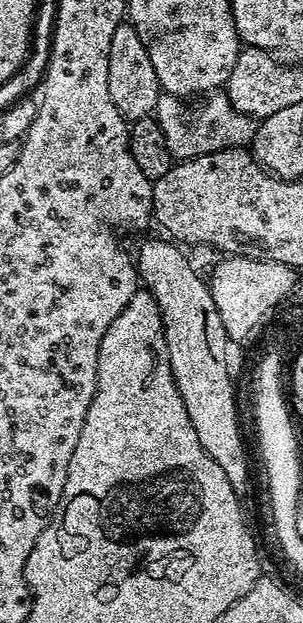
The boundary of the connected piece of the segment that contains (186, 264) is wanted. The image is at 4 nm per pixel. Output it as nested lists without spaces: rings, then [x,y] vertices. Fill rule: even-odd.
[[[164,240],[145,241],[138,247],[135,252],[137,276],[161,312],[171,375],[183,399],[183,407],[187,407],[191,427],[195,427],[203,451],[219,463],[231,487],[237,494],[245,495],[249,489],[249,453],[245,450],[241,421],[237,418],[237,393],[233,390],[229,357],[225,354],[227,338],[223,319],[215,307],[206,278],[193,270],[192,263],[172,240]]]

